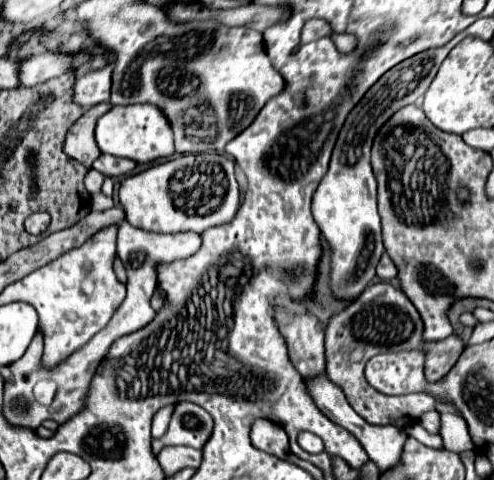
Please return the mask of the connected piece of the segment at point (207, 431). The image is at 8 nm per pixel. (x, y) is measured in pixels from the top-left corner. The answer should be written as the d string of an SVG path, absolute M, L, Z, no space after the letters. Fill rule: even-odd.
M178 403L172 411L168 433L160 439L162 445L188 445L202 449L212 435L212 417L196 403Z

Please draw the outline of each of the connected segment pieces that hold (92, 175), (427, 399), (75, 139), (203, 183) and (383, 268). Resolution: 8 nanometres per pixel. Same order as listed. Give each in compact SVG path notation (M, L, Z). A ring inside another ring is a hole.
M90 169L90 171L88 171L88 175L86 175L86 179L84 179L86 191L88 191L90 195L96 195L96 193L100 193L100 187L102 187L104 179L106 179L106 175L100 175L100 171L96 171L96 169Z
M376 283L368 287L344 311L330 317L324 329L324 337L326 337L326 375L328 379L332 379L332 383L340 385L352 409L368 423L394 425L400 429L418 423L422 413L432 411L434 397L428 395L426 391L398 395L398 397L390 397L390 395L376 391L374 387L368 385L364 377L364 365L368 363L368 359L378 353L386 353L386 351L420 349L426 353L426 361L424 361L426 379L428 383L436 383L452 369L452 365L458 361L460 351L464 347L462 339L456 335L442 339L442 341L424 343L422 341L422 321L420 321L416 307L408 301L408 297L400 289L394 289L390 283Z
M98 103L96 107L90 107L70 129L64 141L64 151L68 157L80 161L86 167L92 167L92 163L102 155L96 141L94 141L94 127L96 121L110 111L110 103Z
M220 153L186 155L154 165L138 175L126 177L120 185L120 203L126 221L144 231L204 233L210 227L228 223L240 207L240 189L234 177L234 161Z
M384 255L378 263L378 269L376 269L376 275L382 279L382 281L392 281L398 277L398 271L396 271L396 265L392 263L392 259L388 255Z

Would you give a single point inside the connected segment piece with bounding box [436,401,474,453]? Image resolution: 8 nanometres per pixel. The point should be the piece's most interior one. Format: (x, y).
(454, 432)

